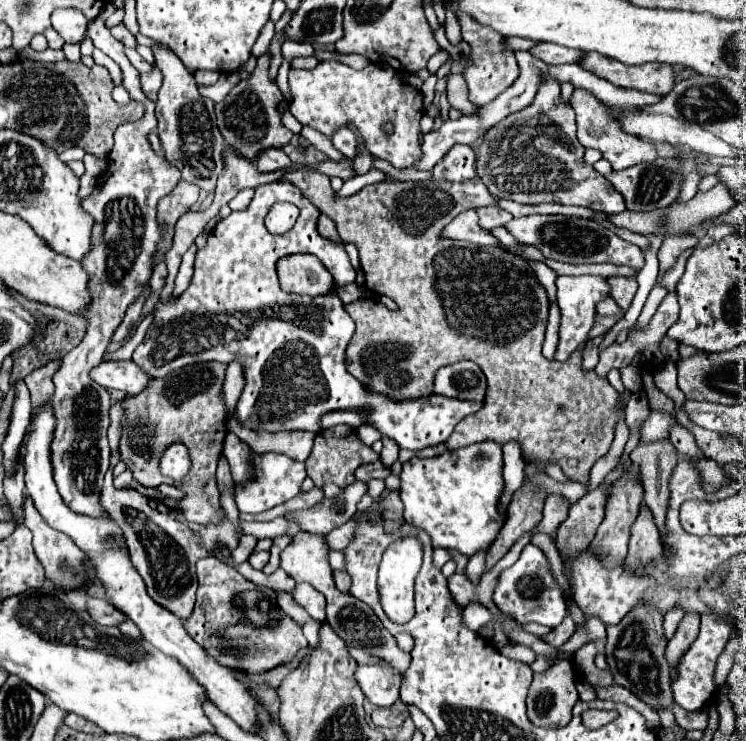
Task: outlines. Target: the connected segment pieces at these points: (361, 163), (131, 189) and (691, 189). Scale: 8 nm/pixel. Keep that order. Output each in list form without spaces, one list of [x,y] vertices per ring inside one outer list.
[[[357,136],[357,138],[361,142],[361,156],[357,156],[357,160],[353,162],[353,172],[357,172],[357,176],[361,176],[361,174],[367,174],[373,168],[373,156],[367,152],[361,136]]]
[[[101,18],[91,20],[87,34],[95,48],[113,58],[123,70],[123,86],[129,90],[133,100],[145,102],[145,116],[137,122],[125,122],[115,132],[115,146],[109,154],[107,180],[99,184],[87,198],[83,198],[83,208],[95,218],[93,226],[93,248],[89,256],[81,262],[89,272],[89,288],[93,292],[93,302],[87,312],[87,336],[73,348],[63,360],[59,370],[53,374],[55,392],[51,398],[55,432],[51,440],[51,464],[53,480],[59,486],[63,502],[73,508],[73,512],[85,516],[105,518],[105,512],[97,508],[97,496],[101,494],[103,476],[109,470],[111,448],[107,442],[107,428],[111,424],[111,396],[109,390],[91,380],[89,372],[103,360],[105,348],[111,342],[113,332],[121,324],[125,310],[131,302],[149,286],[153,272],[153,252],[157,250],[157,240],[161,230],[157,226],[157,202],[165,198],[179,182],[181,172],[173,168],[165,158],[157,156],[147,140],[147,134],[157,128],[155,104],[145,98],[139,86],[139,72],[131,66],[125,56],[125,46],[115,40]]]
[[[695,168],[689,176],[685,176],[685,180],[681,184],[681,192],[679,192],[679,196],[677,196],[675,202],[687,202],[687,200],[691,200],[695,196],[695,192],[697,192],[699,180],[701,180],[701,176],[699,176],[699,172]]]

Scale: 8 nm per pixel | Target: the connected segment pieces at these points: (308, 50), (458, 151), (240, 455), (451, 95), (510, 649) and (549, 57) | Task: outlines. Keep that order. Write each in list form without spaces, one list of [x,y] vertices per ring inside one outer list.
[[[283,42],[283,58],[293,60],[297,56],[313,56],[313,46],[309,42]]]
[[[457,144],[453,146],[433,168],[433,176],[437,180],[463,182],[473,180],[475,174],[475,152],[471,146]]]
[[[227,434],[225,438],[225,450],[223,450],[223,456],[227,458],[229,466],[231,466],[231,474],[237,482],[243,482],[245,476],[247,476],[247,470],[249,470],[249,454],[251,454],[251,448],[237,440],[235,434]]]
[[[449,74],[447,76],[447,98],[449,104],[463,114],[473,114],[475,106],[467,98],[467,88],[465,88],[465,78],[463,74]]]
[[[517,644],[517,646],[503,646],[501,650],[503,656],[509,656],[513,660],[519,660],[519,662],[525,662],[525,664],[533,664],[537,654],[529,648],[529,646],[523,646],[523,644]]]
[[[539,42],[533,48],[533,56],[541,58],[545,64],[577,64],[585,56],[585,52],[579,52],[575,48],[565,48],[559,44]]]

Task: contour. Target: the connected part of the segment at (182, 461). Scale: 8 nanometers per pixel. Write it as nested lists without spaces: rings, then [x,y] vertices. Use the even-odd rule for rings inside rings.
[[[173,444],[165,450],[163,458],[161,458],[161,474],[173,478],[173,480],[181,480],[187,472],[187,462],[189,456],[185,452],[183,444]]]

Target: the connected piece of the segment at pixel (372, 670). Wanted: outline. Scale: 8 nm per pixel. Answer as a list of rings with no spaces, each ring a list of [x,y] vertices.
[[[359,666],[355,678],[363,694],[375,704],[389,708],[395,704],[401,688],[403,674],[391,666]]]

